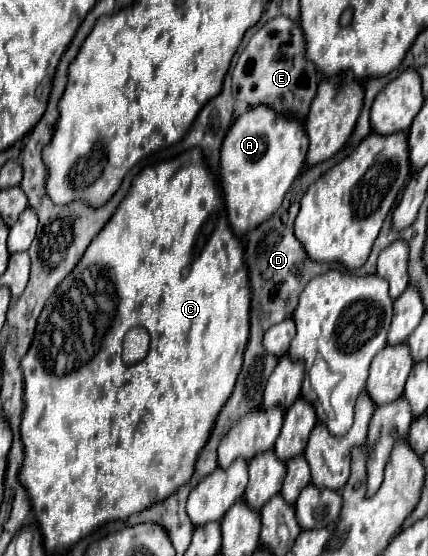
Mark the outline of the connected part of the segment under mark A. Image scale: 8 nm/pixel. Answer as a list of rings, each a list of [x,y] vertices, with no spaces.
[[[268,106],[248,108],[230,126],[220,150],[220,186],[228,220],[236,236],[244,236],[270,220],[292,182],[304,168],[308,138],[298,120],[286,120]]]

